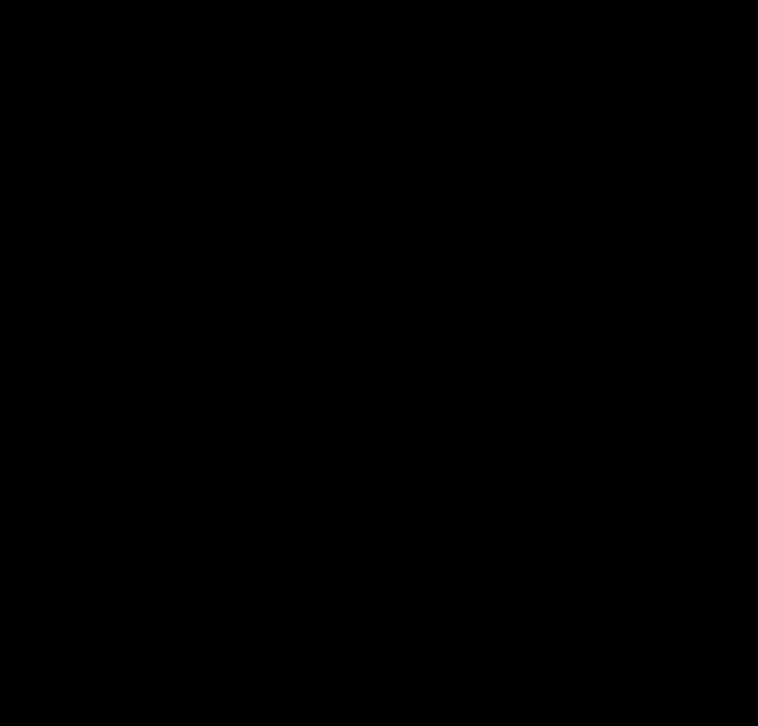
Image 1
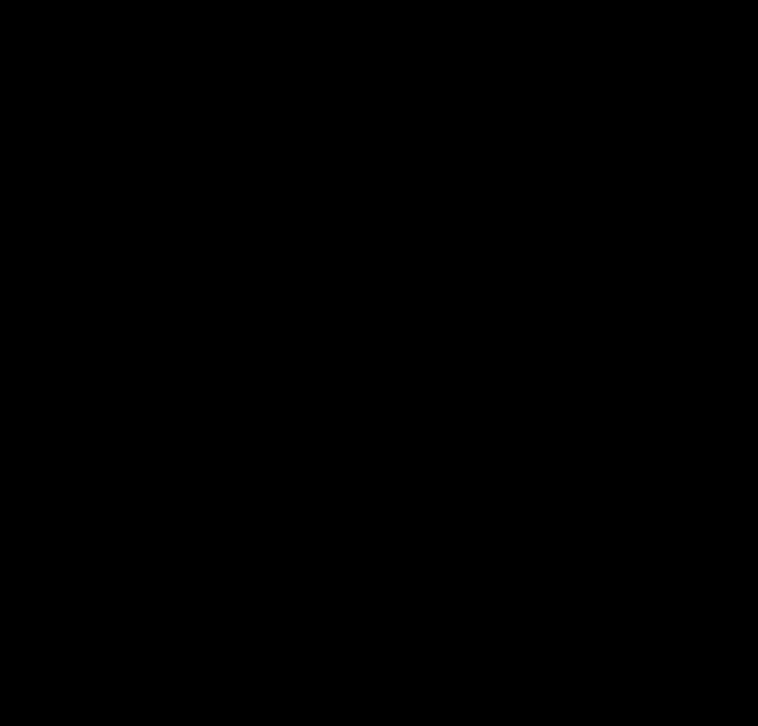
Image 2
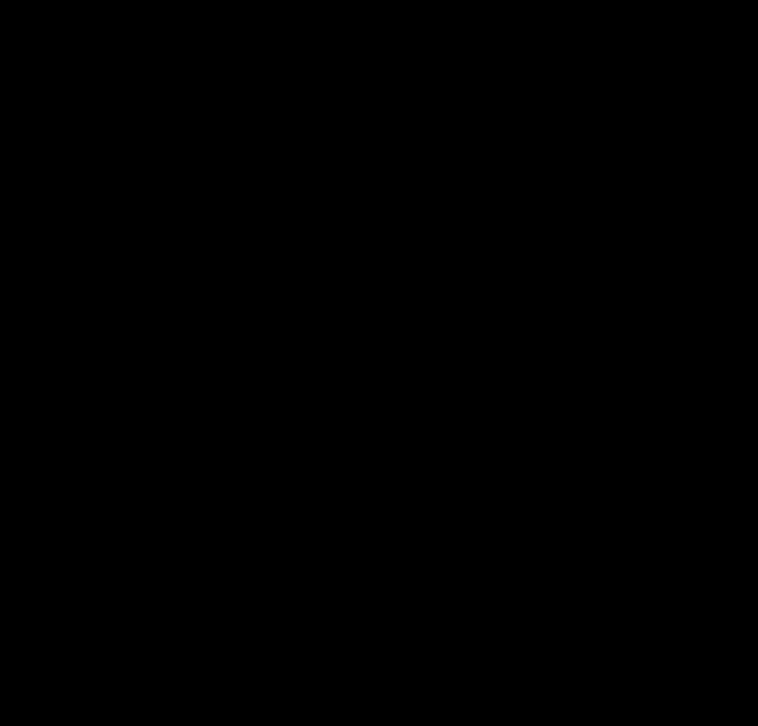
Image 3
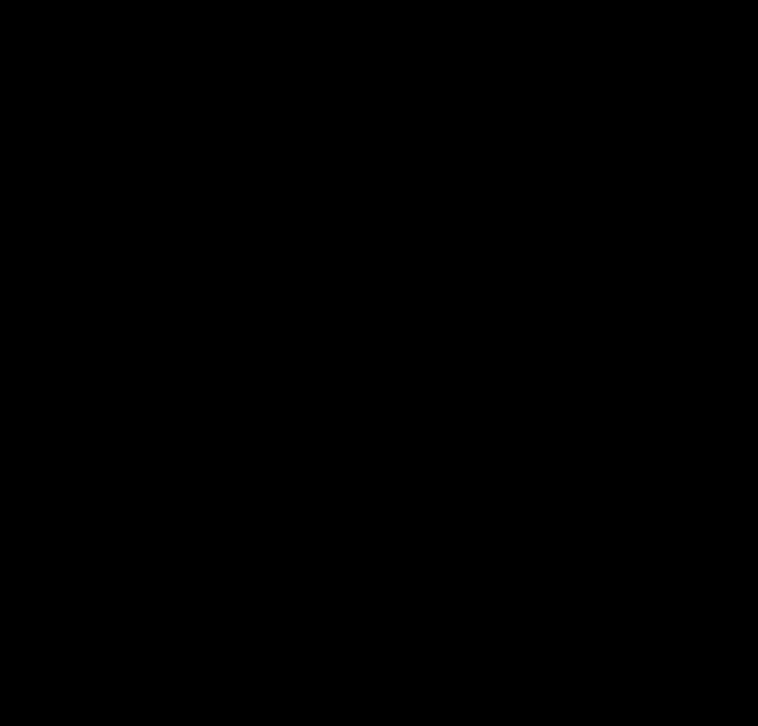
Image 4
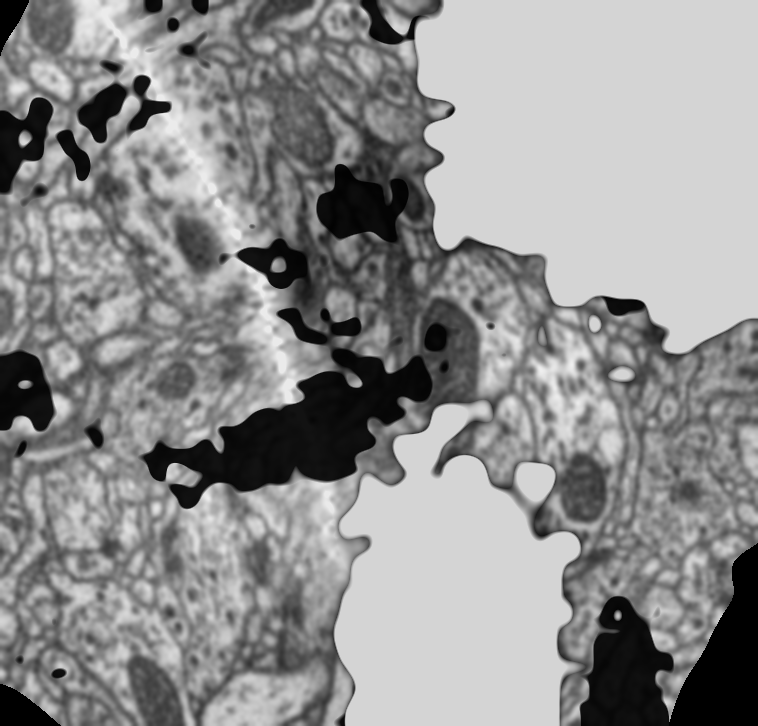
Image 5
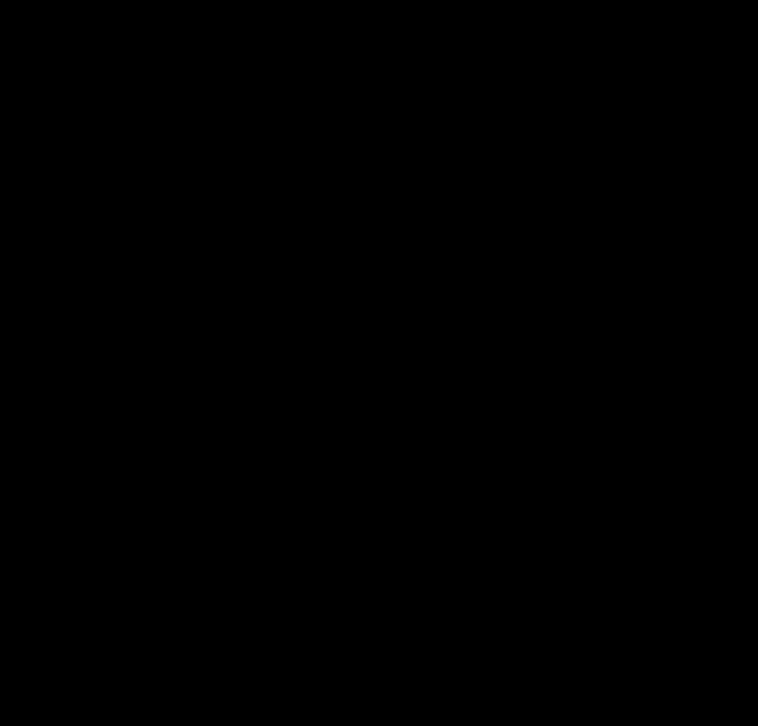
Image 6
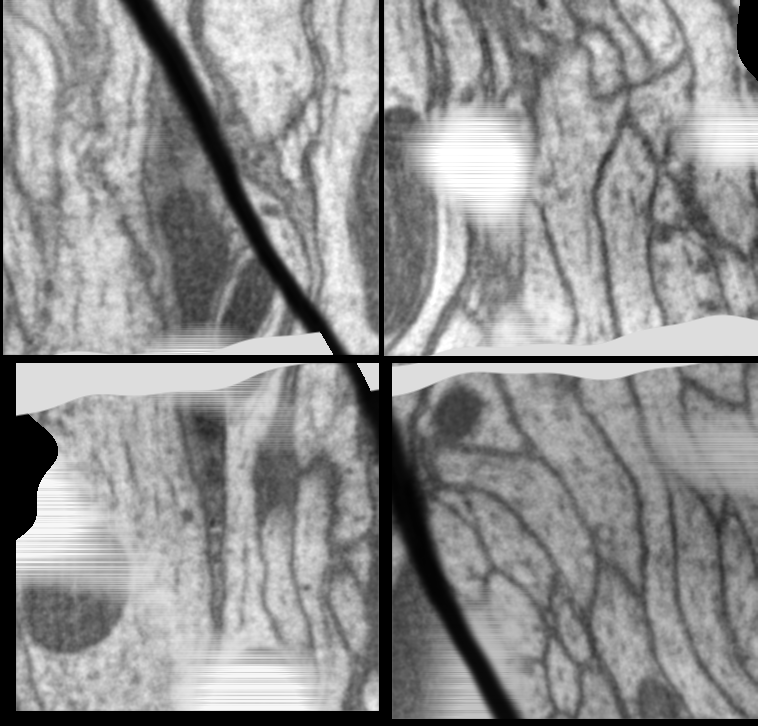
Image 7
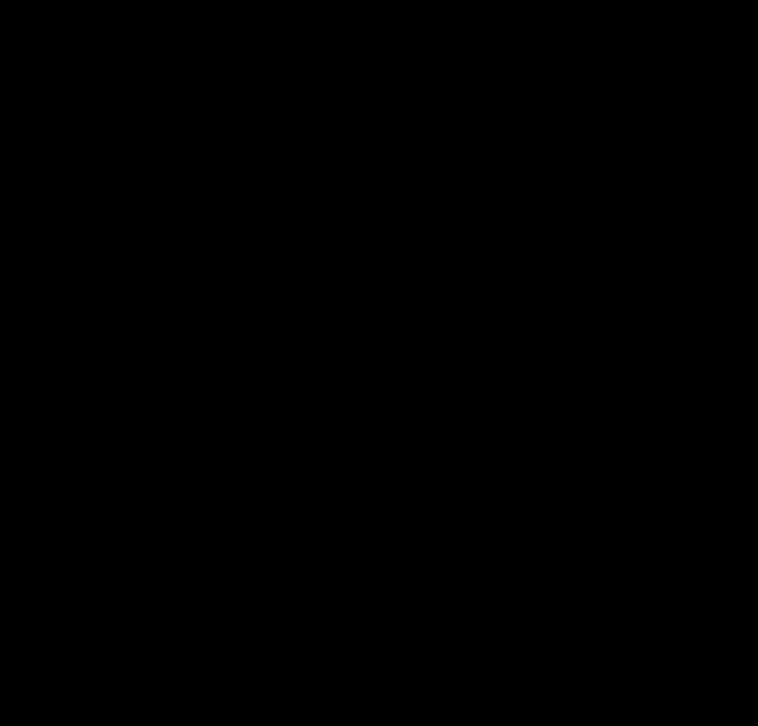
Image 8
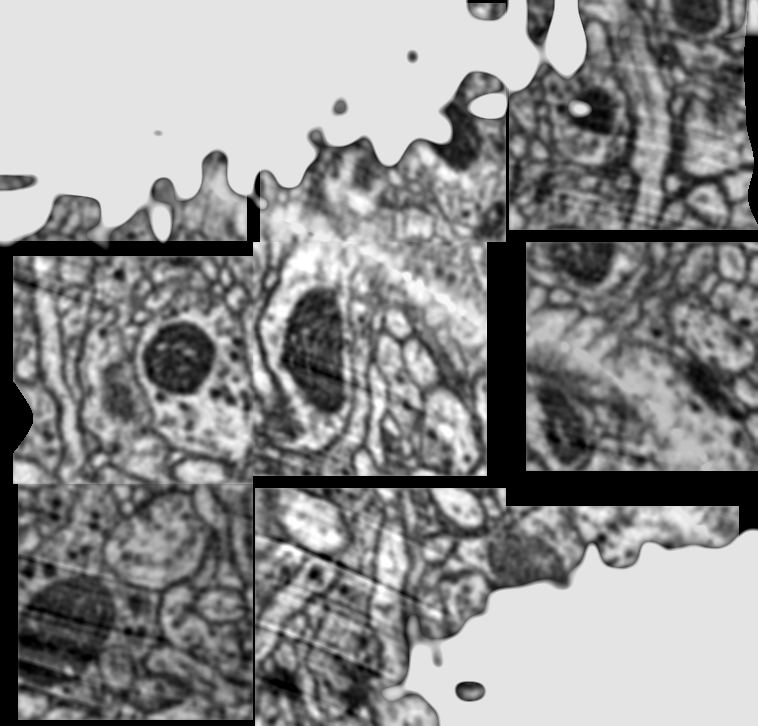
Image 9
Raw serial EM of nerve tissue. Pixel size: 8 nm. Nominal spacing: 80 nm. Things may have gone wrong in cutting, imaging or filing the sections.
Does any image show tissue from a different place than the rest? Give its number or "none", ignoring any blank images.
7

